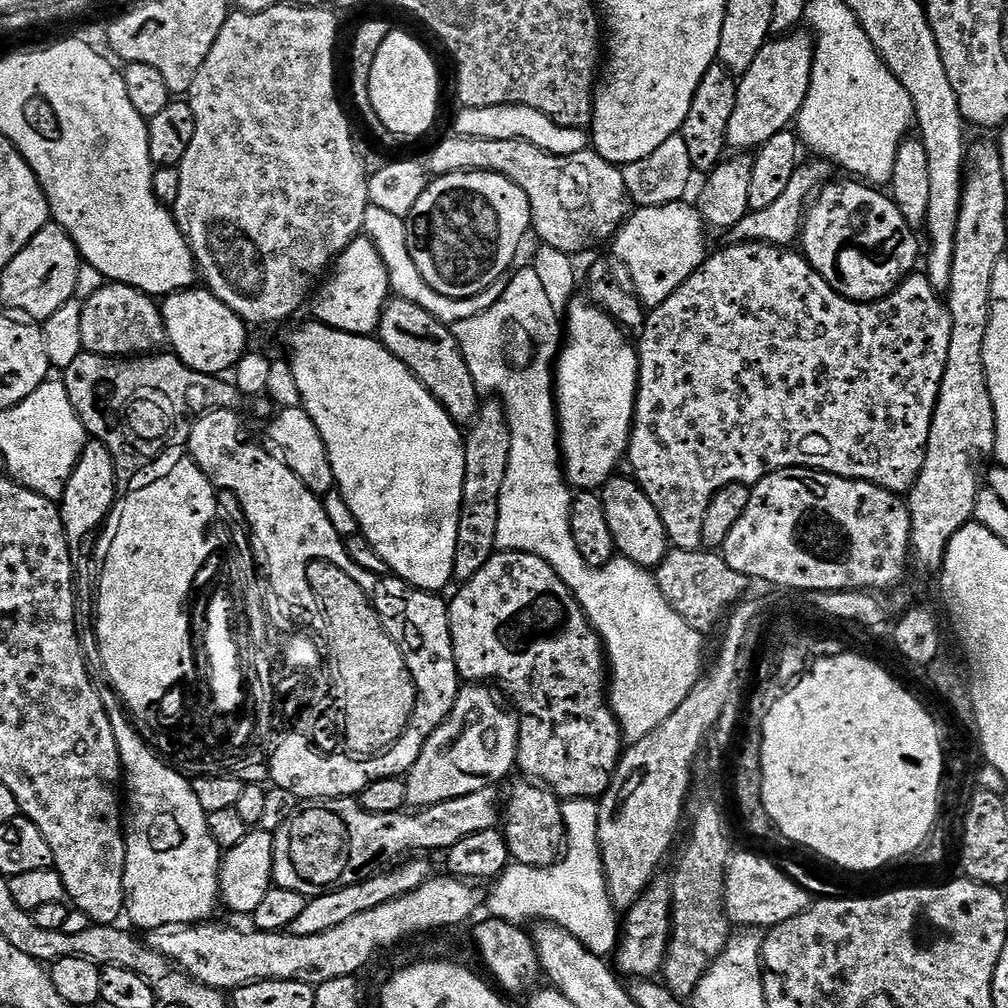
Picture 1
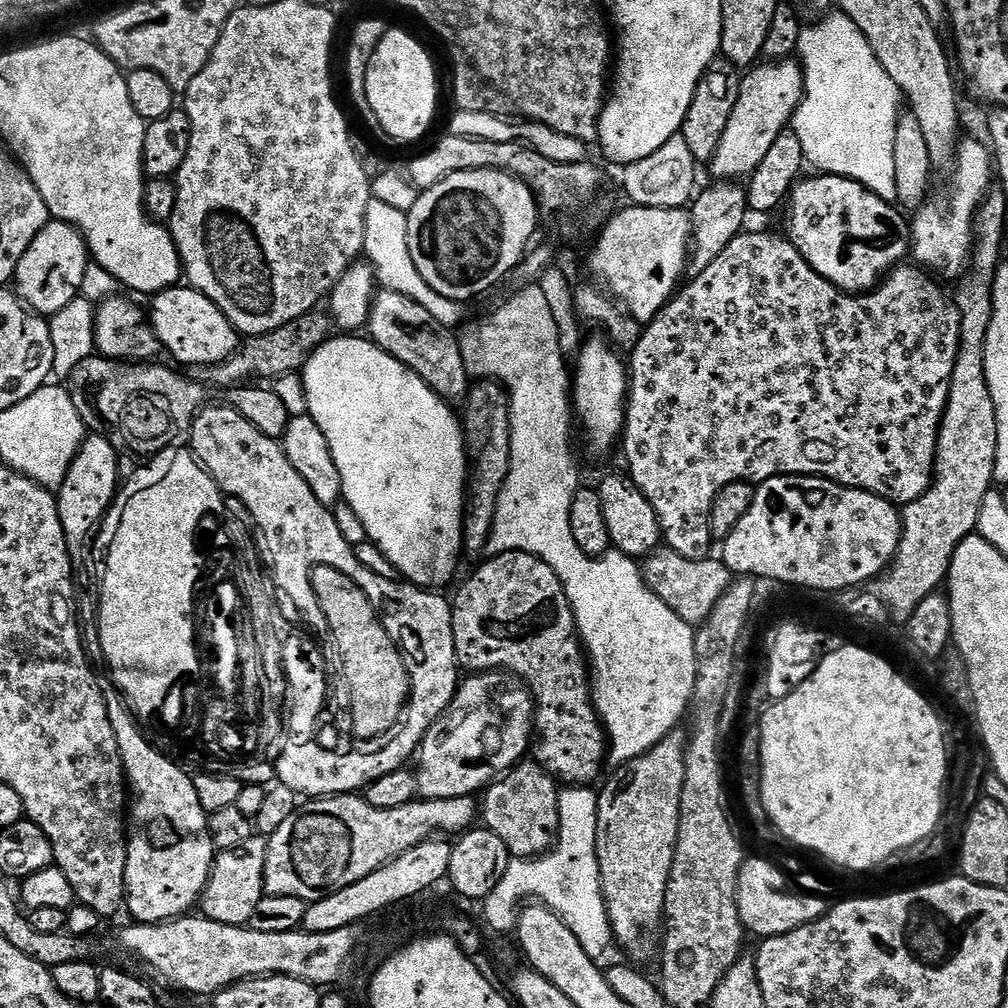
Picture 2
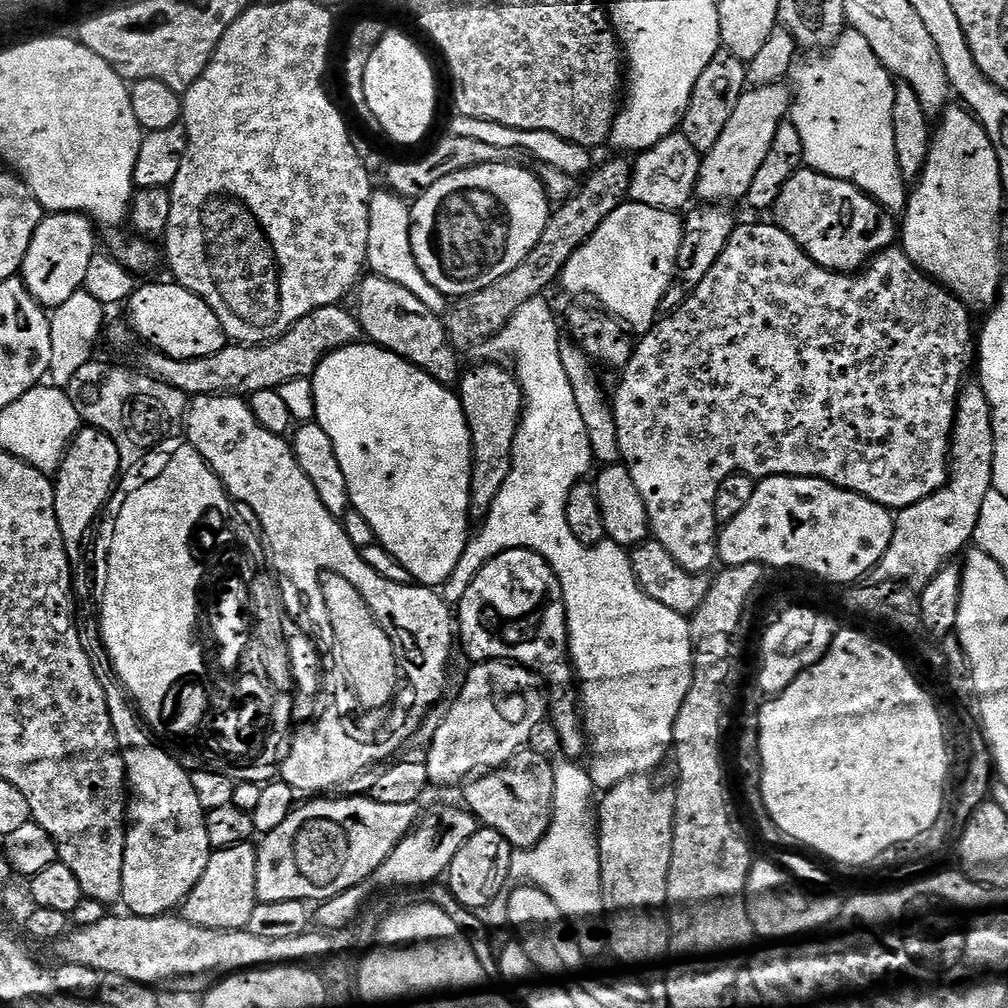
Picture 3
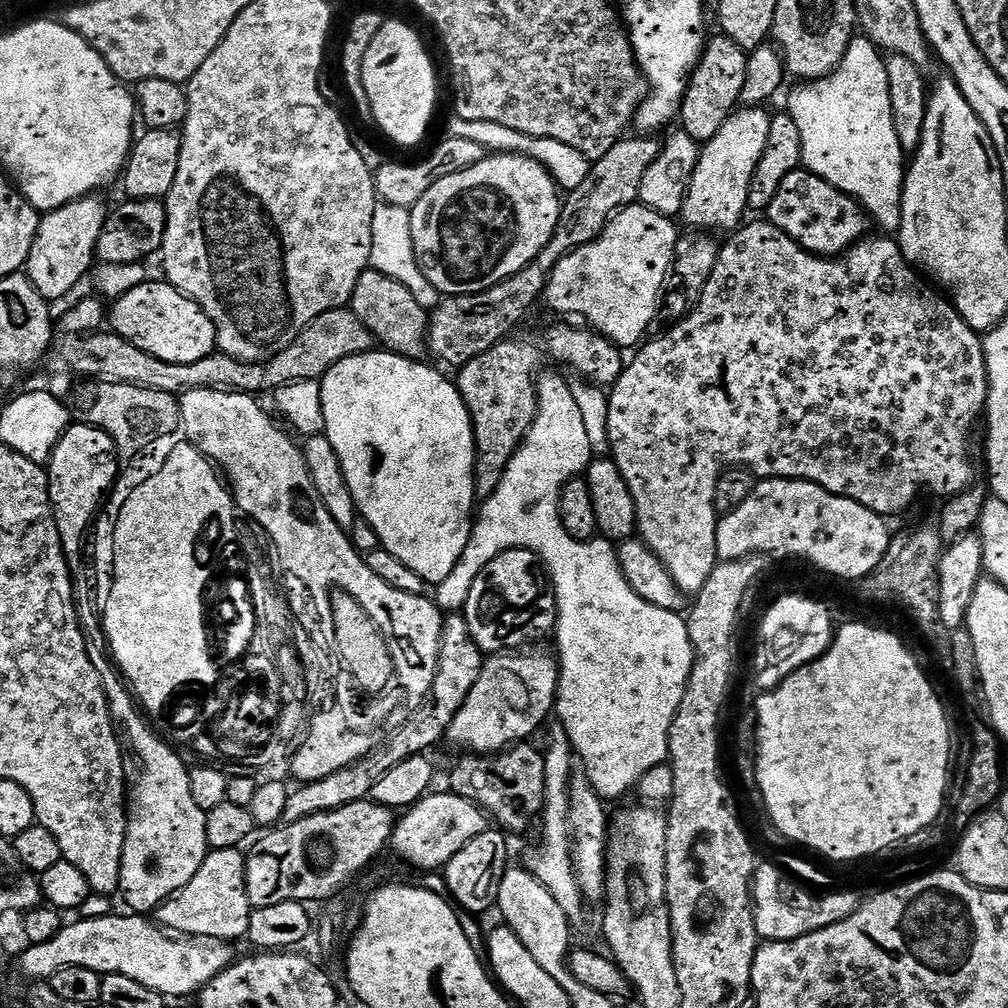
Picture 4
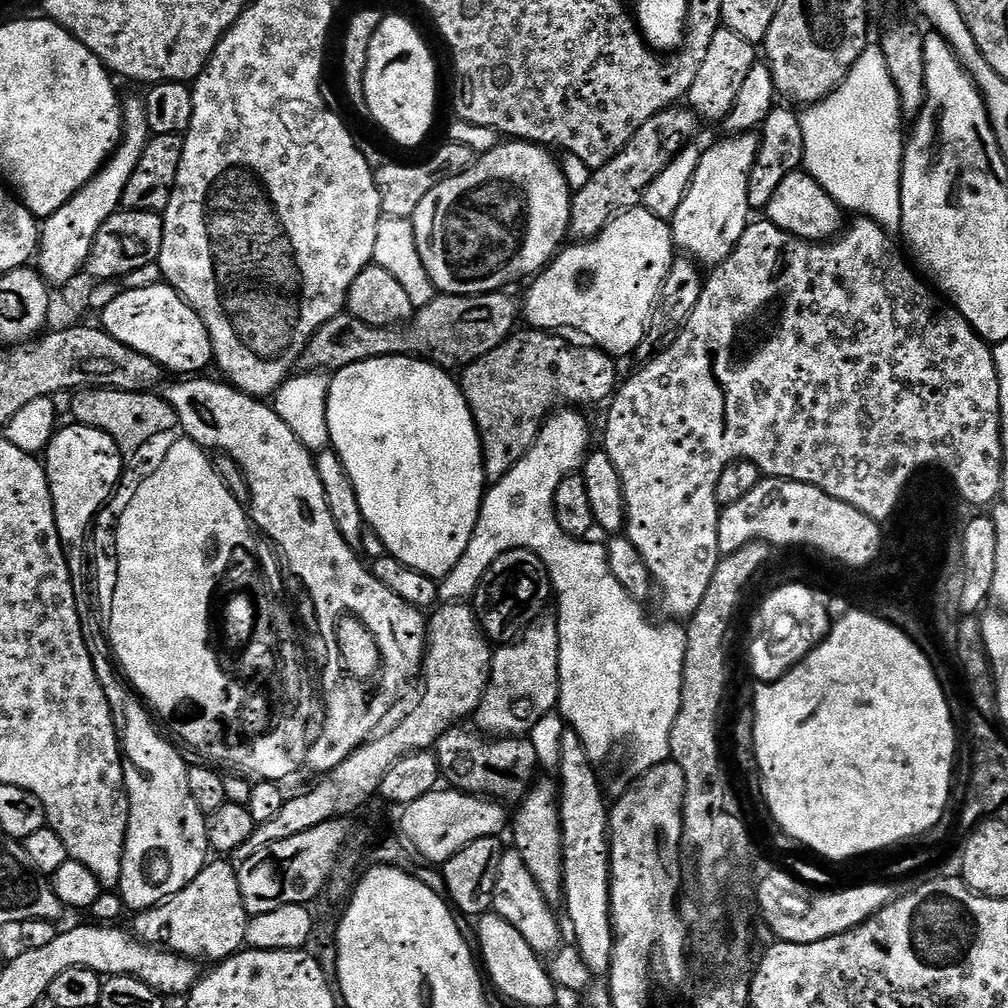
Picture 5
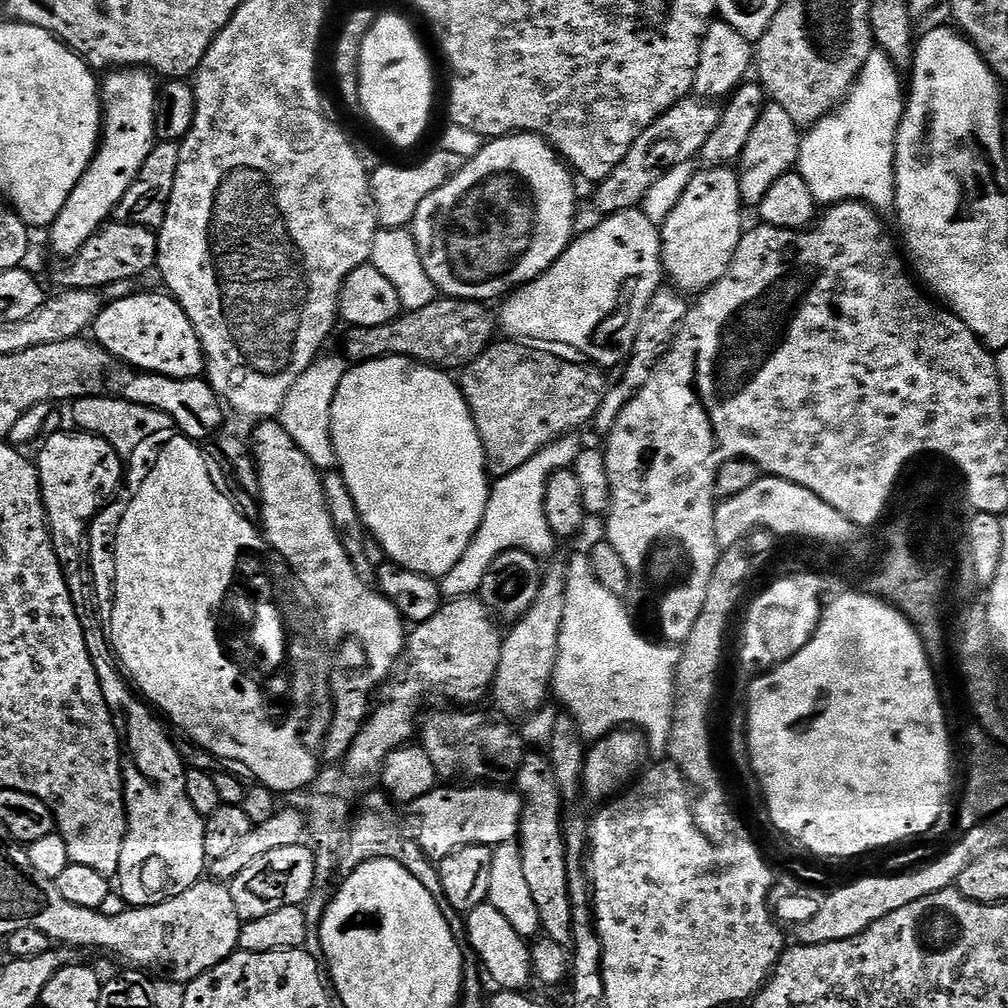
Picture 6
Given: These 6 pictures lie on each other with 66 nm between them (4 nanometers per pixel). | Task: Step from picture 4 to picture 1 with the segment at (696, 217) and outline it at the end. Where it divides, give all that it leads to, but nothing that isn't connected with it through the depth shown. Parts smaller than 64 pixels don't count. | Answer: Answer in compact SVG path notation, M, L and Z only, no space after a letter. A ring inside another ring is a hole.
M804 30L787 36L769 39L754 58L750 70L739 77L736 85L734 114L730 114L727 147L732 150L761 148L774 134L785 131L795 121L802 102L812 85L812 57L814 40Z

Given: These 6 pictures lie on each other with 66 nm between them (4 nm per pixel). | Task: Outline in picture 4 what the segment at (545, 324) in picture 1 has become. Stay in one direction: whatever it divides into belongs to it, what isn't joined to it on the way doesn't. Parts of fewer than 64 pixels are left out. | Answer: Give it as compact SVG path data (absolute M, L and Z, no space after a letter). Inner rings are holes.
M545 371L536 380L536 417L534 422L524 436L523 442L520 443L520 448L514 454L514 458L506 466L504 477L498 486L498 490L494 490L492 497L479 505L478 511L474 516L472 533L466 542L466 550L462 550L462 558L458 558L458 566L454 566L454 570L450 570L450 578L446 578L441 584L435 585L434 592L436 593L434 593L434 599L441 612L445 614L459 613L470 594L470 586L474 586L474 578L478 578L478 574L482 574L482 570L486 570L486 566L490 562L494 562L494 558L498 558L498 554L521 548L527 552L534 553L540 559L540 563L544 565L544 570L552 582L552 589L556 595L554 641L556 640L556 648L560 651L560 656L558 655L558 687L556 689L554 716L564 726L565 732L569 736L569 742L572 744L573 753L575 753L585 768L592 787L603 801L611 802L611 800L618 799L619 796L626 795L631 788L633 791L639 785L642 774L646 774L646 770L654 770L654 766L663 764L668 760L670 726L678 714L678 706L682 706L682 698L692 673L692 664L696 660L696 653L690 642L687 619L681 613L662 610L658 606L646 602L646 598L638 598L638 594L634 594L630 582L626 582L626 578L620 569L613 541L596 538L591 542L585 542L570 538L570 534L566 534L566 530L562 526L562 518L560 517L560 491L564 489L565 484L583 477L587 473L588 466L592 463L594 457L590 450L589 438L586 435L586 425L584 425L582 414L578 410L578 402L574 402L574 394L572 393L569 381L567 379L564 381L556 372L547 372Z

